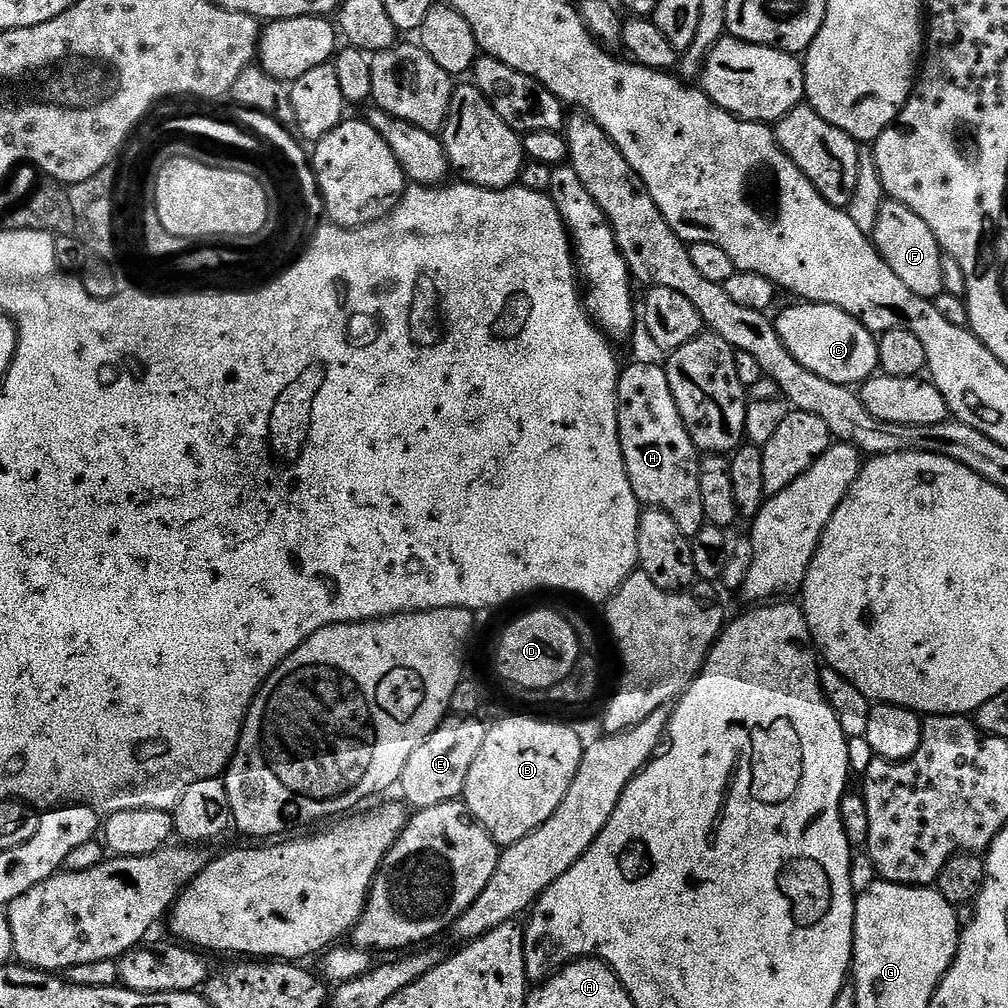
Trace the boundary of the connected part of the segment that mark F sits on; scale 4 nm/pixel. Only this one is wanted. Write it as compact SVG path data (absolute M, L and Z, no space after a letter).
M897 202L885 203L880 209L880 217L876 223L874 243L890 270L894 270L894 274L898 274L898 278L902 278L902 282L906 282L908 289L921 301L932 302L945 291L946 257L930 226L926 226L926 222L922 222L922 218L914 214L914 210Z

